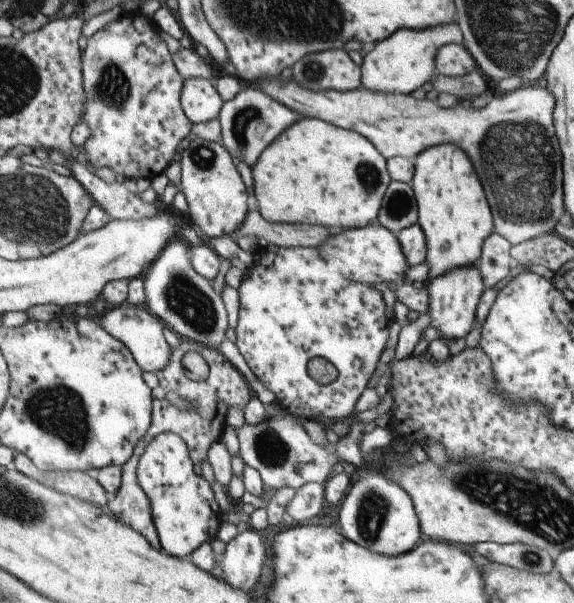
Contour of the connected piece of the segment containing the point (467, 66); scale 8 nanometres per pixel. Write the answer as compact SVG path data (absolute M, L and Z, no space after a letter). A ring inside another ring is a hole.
M454 43L440 48L436 69L446 76L464 76L473 70L480 71L475 56L467 46Z

